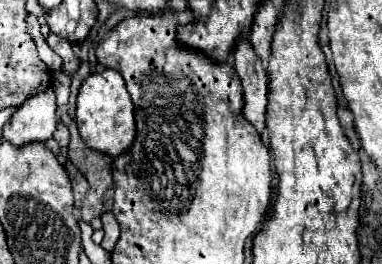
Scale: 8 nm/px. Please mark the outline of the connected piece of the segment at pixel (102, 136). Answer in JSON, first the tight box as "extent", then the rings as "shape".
{"extent":[76,70,136,158],"shape":[[[104,70],[98,74],[90,74],[84,80],[78,92],[78,102],[76,102],[76,122],[78,122],[78,132],[82,140],[90,148],[110,158],[120,156],[134,144],[134,138],[136,138],[134,106],[126,90],[124,78],[116,70]]]}

